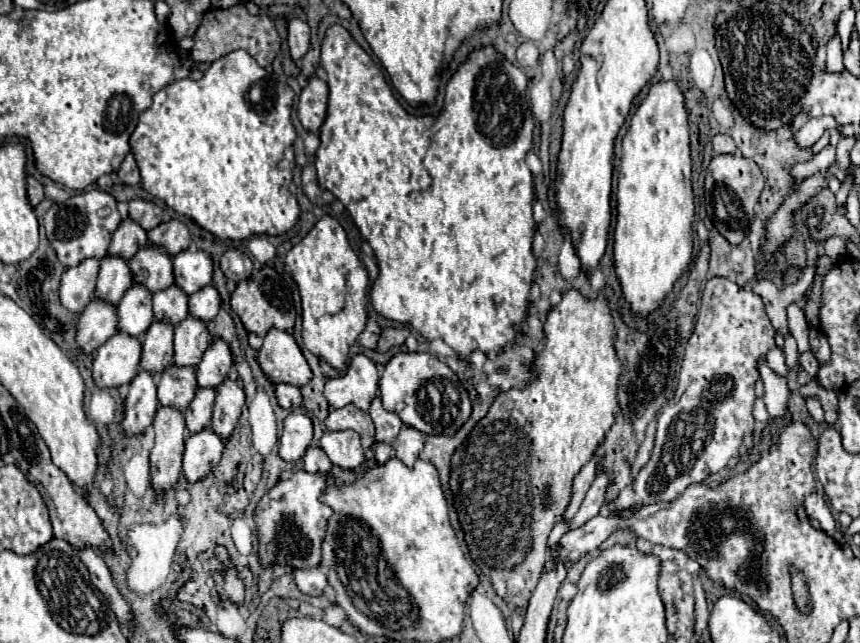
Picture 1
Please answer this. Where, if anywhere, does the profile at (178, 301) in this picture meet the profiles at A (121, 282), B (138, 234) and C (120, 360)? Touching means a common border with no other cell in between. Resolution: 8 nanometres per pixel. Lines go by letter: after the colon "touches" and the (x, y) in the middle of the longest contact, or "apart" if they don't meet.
A: apart
B: apart
C: apart

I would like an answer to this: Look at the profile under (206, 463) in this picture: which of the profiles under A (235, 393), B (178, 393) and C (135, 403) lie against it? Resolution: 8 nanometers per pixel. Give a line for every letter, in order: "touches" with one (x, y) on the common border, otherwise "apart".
A: touches (217, 433)
B: apart
C: apart

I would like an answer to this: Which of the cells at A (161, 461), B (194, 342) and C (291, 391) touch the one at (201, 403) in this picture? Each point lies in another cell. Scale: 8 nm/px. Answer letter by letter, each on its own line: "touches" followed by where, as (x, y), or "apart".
A: touches (184, 423)
B: apart
C: apart

